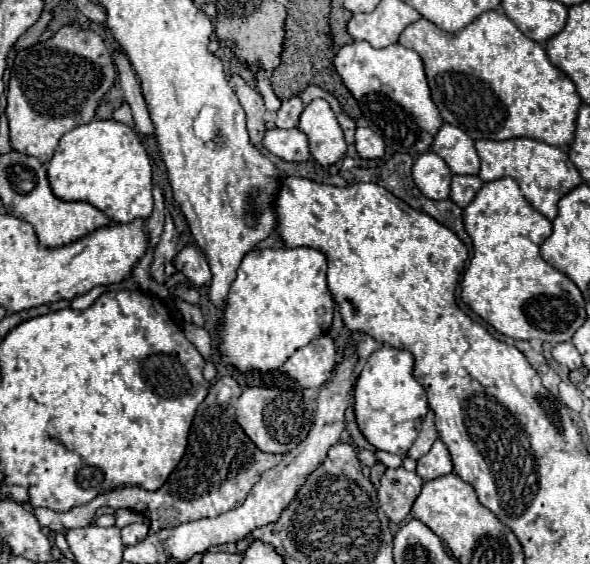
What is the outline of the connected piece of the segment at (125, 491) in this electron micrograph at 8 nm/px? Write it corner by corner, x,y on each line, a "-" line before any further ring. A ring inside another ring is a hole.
227,374
217,378
213,388
209,390
207,398
199,404
191,432
189,432
189,446
177,468
171,472
167,482
155,490
147,492
137,486
125,486
111,490
107,494
99,494
93,502
85,506
77,506
69,512
53,512
49,508
33,508
41,526
47,526
51,532
63,532
69,528
87,526
93,518
95,510
101,506
111,508
131,508
139,514
149,518
149,528
153,532
161,528
173,528
185,522
201,520
201,518
215,518
225,514
237,506
241,506
259,480
261,472
279,464
279,454
265,454
261,452
241,430
239,422
235,420
235,408
231,406
231,394
237,392
237,382

